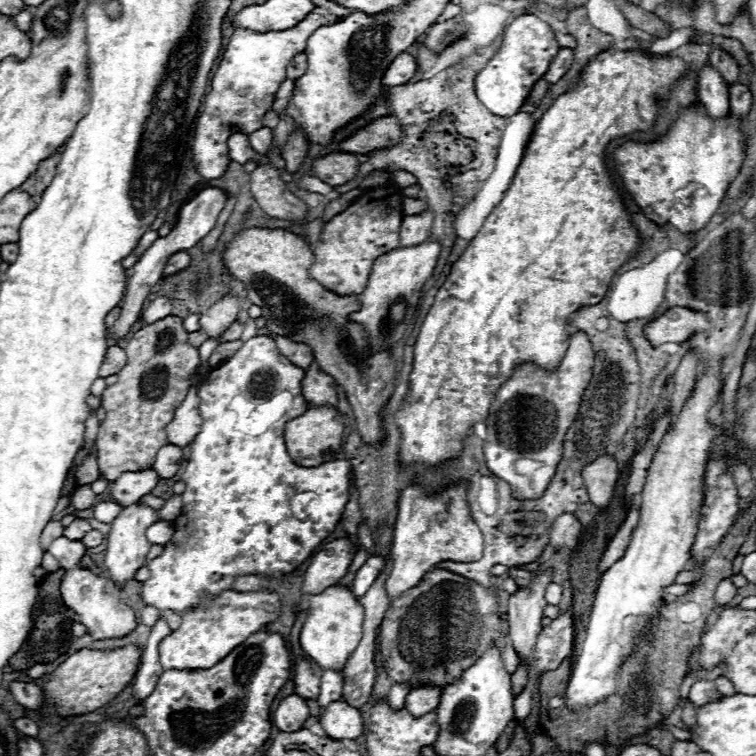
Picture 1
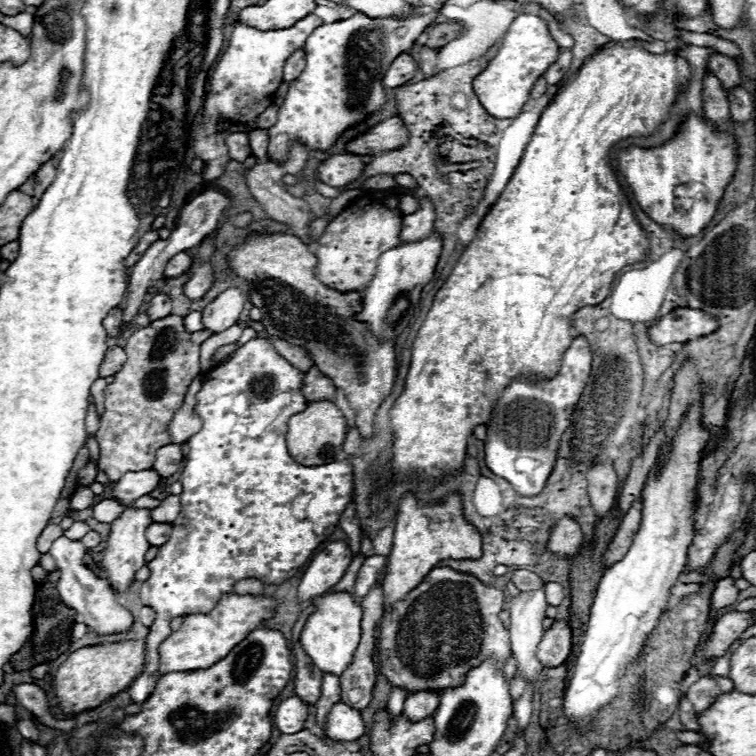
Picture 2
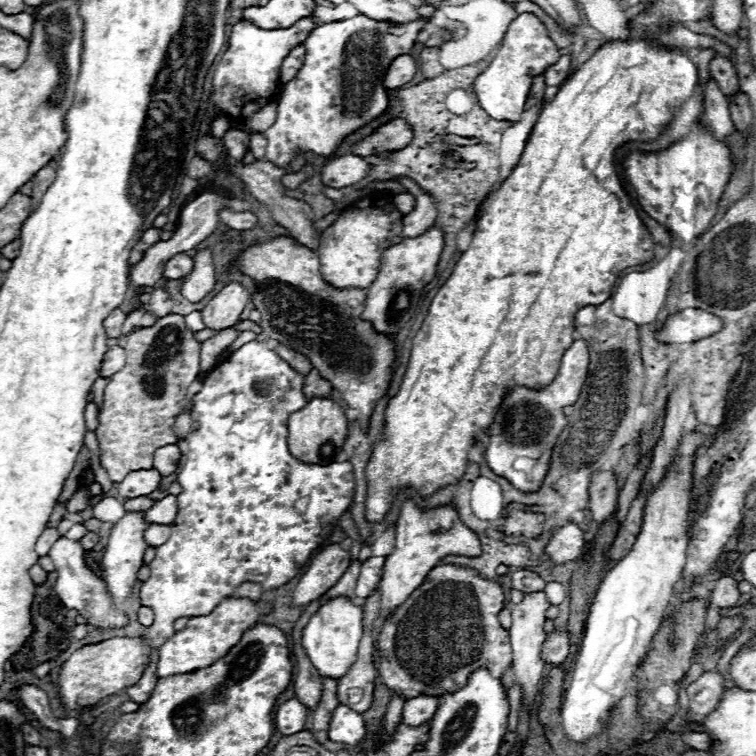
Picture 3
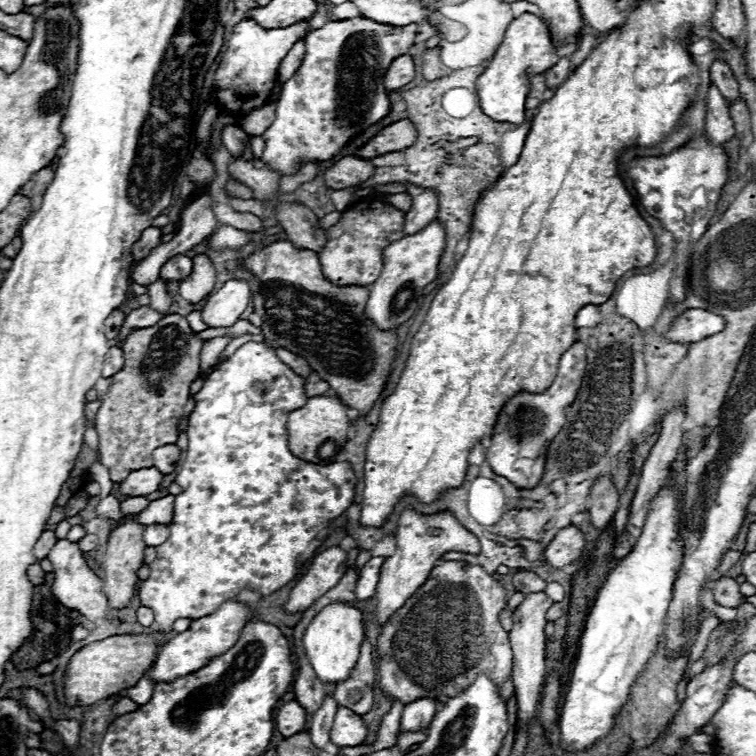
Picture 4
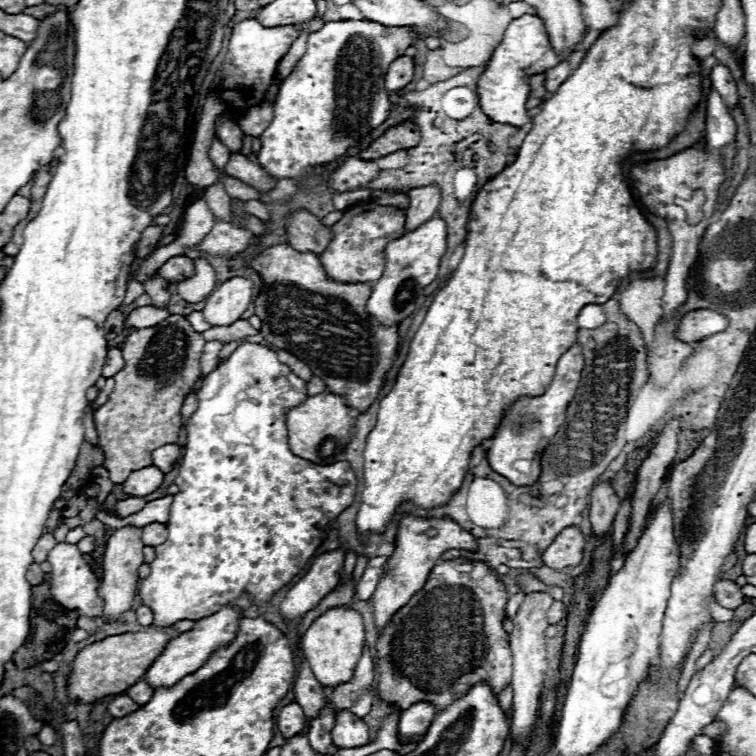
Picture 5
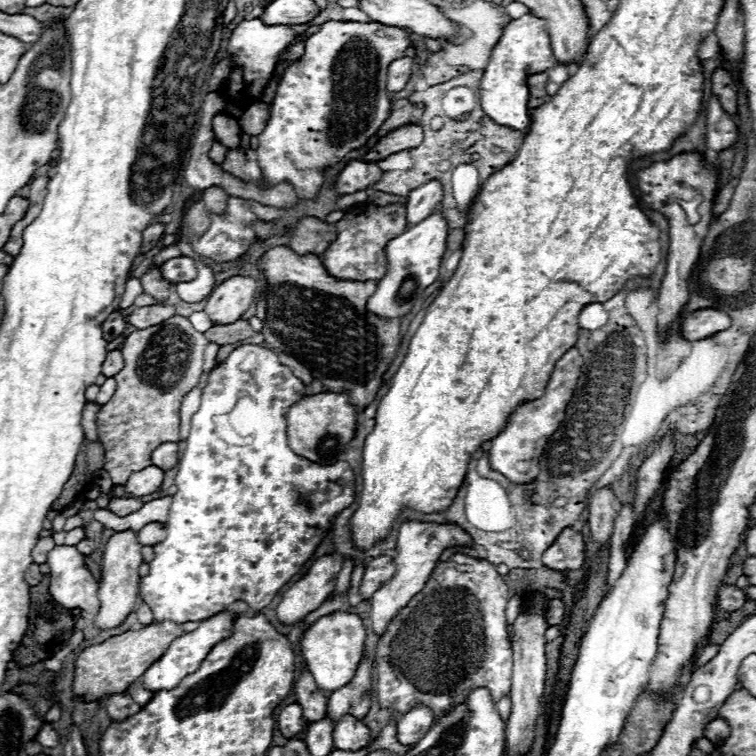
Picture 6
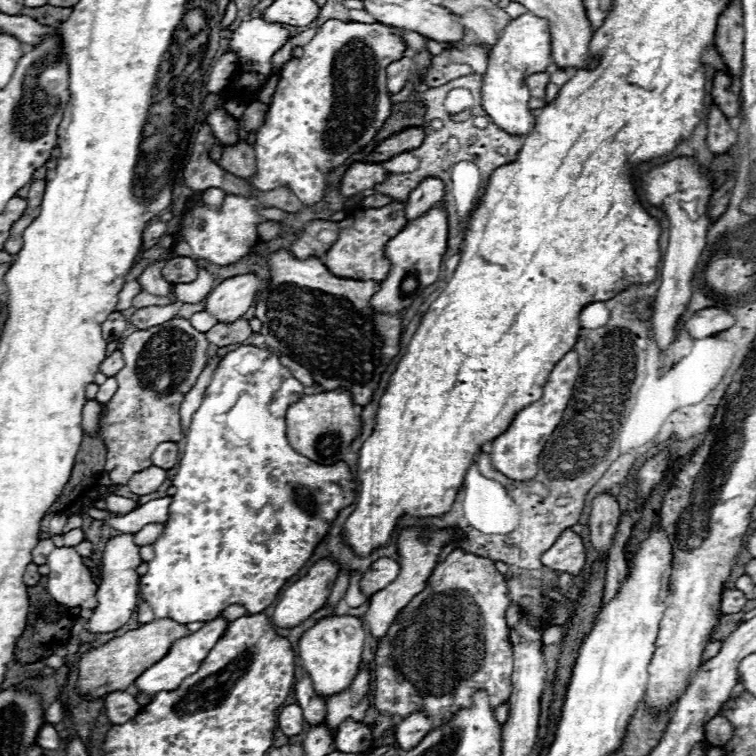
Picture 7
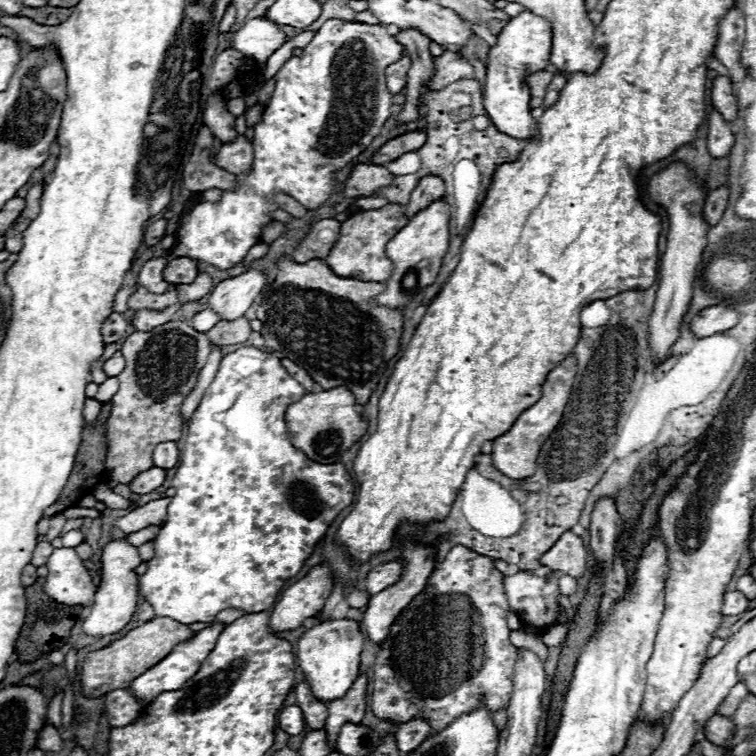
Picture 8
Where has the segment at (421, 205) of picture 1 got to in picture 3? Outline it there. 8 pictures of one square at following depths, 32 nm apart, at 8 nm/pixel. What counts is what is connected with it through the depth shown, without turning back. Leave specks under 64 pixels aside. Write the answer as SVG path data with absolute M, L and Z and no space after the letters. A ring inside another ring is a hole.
M396 194L394 196L394 202L396 202L396 208L406 216L410 214L410 210L414 210L414 196L412 194Z

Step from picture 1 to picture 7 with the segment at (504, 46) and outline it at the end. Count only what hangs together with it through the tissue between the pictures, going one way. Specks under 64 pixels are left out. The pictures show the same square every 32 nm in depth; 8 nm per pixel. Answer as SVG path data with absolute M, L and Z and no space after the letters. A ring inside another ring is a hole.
M530 12L522 14L520 18L514 18L500 34L496 46L490 50L488 68L482 76L482 108L492 118L494 124L498 124L502 130L510 134L526 136L534 126L534 116L528 108L530 92L524 86L526 76L544 72L554 64L552 50L550 50L550 32L548 22L544 18L538 18Z

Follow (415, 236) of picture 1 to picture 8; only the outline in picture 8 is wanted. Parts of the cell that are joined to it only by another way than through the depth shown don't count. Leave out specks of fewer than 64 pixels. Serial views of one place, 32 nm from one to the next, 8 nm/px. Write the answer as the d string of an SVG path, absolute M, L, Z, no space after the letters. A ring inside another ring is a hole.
M424 176L418 186L412 190L410 194L410 202L406 204L406 216L412 218L416 216L420 210L424 210L426 206L430 206L430 202L440 200L444 196L444 180L438 176Z

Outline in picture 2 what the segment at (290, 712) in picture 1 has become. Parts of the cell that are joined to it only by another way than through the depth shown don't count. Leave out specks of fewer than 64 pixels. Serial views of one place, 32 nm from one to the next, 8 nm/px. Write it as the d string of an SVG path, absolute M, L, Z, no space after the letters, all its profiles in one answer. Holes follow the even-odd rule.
M290 696L276 708L274 724L284 734L294 734L304 728L304 722L308 718L308 706L298 696Z

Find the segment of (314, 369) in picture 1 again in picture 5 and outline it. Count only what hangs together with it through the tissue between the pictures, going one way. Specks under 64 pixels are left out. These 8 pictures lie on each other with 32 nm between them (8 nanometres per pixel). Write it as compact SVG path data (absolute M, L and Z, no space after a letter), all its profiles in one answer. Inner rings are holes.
M312 374L312 378L306 382L306 394L310 396L310 394L322 394L322 392L326 392L328 390L328 386L318 378L318 376L314 376Z

